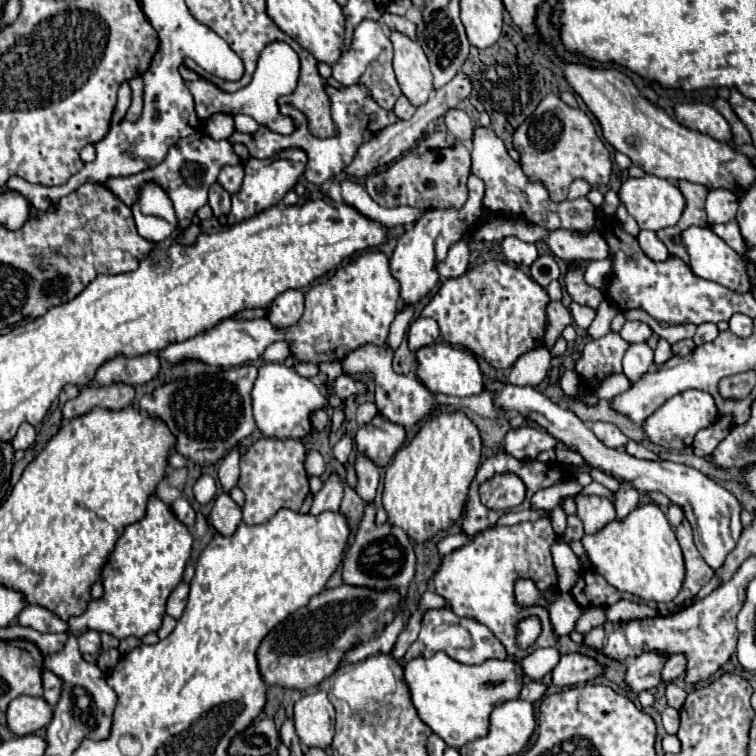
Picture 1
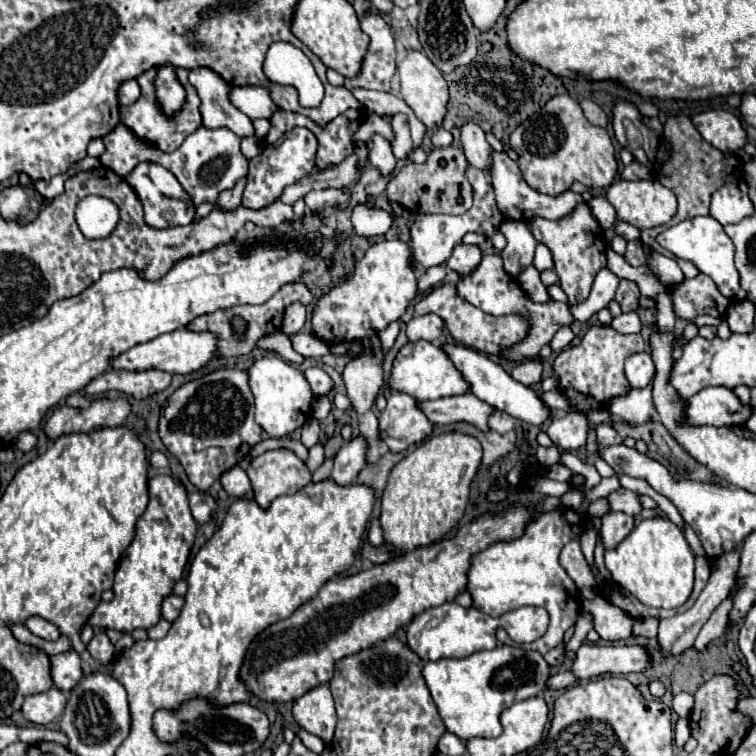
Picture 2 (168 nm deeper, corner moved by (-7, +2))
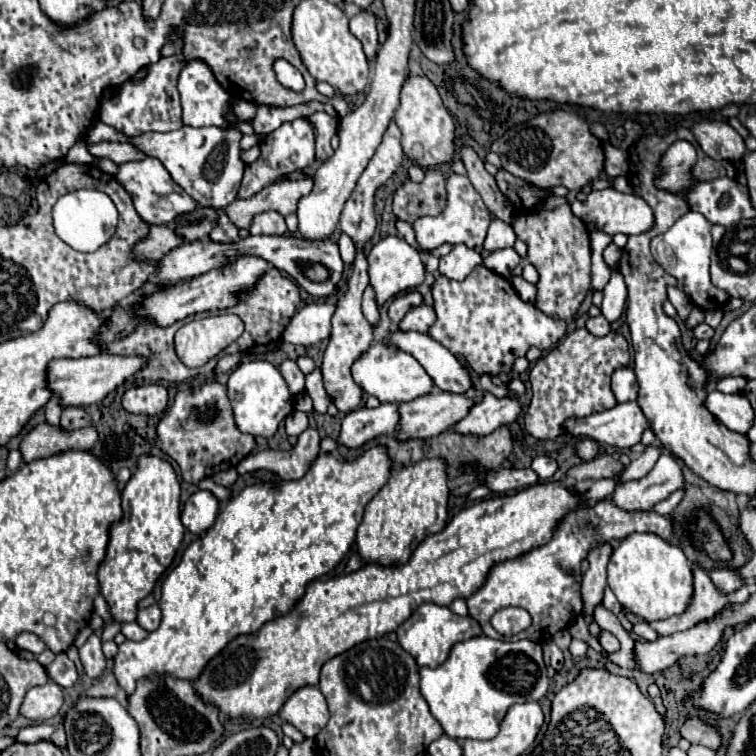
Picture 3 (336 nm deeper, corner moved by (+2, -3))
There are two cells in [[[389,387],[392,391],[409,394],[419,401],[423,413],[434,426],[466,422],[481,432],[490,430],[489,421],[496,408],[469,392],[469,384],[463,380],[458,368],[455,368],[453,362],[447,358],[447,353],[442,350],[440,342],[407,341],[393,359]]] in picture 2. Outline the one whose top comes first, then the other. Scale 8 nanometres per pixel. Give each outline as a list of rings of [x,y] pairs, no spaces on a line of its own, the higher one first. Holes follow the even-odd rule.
[[[427,340],[407,341],[407,344],[399,349],[393,359],[389,387],[392,391],[409,394],[419,402],[465,394],[469,391],[469,384],[447,358],[447,353],[442,350],[440,342]]]
[[[469,391],[465,394],[419,402],[419,406],[434,426],[466,422],[481,432],[490,430],[489,421],[496,411],[496,408],[479,400]]]

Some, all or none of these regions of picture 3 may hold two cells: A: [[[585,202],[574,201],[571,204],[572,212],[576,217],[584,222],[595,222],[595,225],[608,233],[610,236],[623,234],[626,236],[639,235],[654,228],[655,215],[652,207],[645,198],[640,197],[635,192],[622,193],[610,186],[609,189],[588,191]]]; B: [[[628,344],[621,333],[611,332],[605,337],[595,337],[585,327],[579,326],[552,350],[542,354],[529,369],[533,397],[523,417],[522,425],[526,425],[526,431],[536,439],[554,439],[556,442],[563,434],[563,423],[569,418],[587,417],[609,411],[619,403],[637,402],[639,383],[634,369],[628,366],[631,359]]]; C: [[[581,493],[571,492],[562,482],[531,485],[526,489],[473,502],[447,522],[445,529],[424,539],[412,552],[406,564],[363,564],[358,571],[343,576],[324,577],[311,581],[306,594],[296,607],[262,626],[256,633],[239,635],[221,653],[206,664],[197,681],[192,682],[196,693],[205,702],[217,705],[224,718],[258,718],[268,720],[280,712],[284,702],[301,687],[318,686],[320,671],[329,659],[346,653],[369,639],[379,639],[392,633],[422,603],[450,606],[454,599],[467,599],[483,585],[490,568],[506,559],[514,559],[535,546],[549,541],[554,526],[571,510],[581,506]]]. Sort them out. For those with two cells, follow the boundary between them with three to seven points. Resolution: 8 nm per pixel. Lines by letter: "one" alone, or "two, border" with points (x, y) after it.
A: one
B: two, border (627, 366), (616, 368), (610, 377), (610, 386), (618, 403)
C: one

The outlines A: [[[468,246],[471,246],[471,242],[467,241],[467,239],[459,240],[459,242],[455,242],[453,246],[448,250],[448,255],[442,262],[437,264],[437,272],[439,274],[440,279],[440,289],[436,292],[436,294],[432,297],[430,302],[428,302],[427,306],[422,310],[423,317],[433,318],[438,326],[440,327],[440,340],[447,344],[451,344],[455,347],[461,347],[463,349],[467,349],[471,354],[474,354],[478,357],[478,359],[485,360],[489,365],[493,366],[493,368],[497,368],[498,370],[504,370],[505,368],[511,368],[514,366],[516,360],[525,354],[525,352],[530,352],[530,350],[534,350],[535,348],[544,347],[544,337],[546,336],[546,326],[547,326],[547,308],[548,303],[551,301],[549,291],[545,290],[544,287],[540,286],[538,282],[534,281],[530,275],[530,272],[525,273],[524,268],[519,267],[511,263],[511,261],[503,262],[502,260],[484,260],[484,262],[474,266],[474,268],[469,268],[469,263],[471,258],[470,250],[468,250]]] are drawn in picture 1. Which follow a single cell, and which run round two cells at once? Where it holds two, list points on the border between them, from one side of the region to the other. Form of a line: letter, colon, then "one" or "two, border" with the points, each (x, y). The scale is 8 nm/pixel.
A: two, border (469, 268), (456, 277), (440, 282)

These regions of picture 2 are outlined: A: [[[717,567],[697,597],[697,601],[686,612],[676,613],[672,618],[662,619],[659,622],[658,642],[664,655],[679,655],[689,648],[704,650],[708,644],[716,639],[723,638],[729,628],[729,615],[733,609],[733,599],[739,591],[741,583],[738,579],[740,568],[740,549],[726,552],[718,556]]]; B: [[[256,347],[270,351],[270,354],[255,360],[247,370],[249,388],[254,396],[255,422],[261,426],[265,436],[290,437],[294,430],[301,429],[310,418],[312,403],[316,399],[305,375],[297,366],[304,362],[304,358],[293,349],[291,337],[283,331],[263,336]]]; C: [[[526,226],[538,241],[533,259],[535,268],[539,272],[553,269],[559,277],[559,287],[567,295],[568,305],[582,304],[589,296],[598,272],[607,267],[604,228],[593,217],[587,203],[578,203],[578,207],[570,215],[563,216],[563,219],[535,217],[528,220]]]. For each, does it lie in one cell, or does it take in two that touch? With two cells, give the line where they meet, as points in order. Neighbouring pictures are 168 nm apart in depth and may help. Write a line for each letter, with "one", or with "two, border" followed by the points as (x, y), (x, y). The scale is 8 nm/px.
A: two, border (736, 575), (726, 596), (699, 629), (692, 647)
B: two, border (270, 354), (277, 354), (296, 366)
C: two, border (538, 242), (540, 241), (550, 252), (552, 268)

